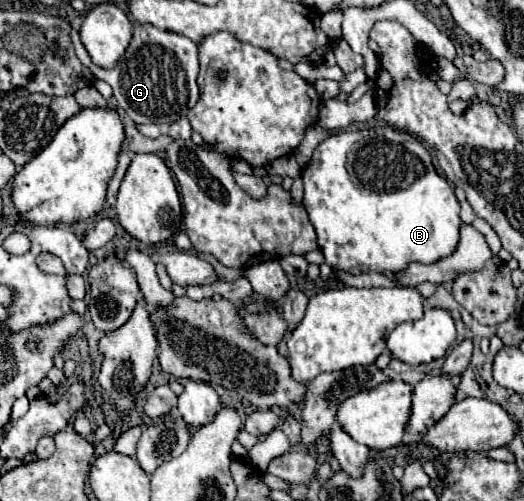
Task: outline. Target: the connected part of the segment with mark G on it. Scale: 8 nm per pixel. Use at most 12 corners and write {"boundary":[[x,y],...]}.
{"boundary":[[133,30],[115,68],[77,58],[135,124],[171,124],[199,98],[197,44]]}

